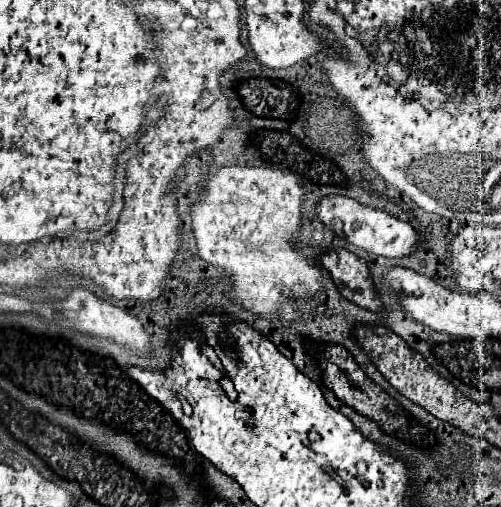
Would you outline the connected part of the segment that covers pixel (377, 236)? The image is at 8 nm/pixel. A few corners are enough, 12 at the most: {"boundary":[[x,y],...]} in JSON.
{"boundary":[[341,194],[315,202],[317,218],[373,254],[409,256],[417,232]]}

